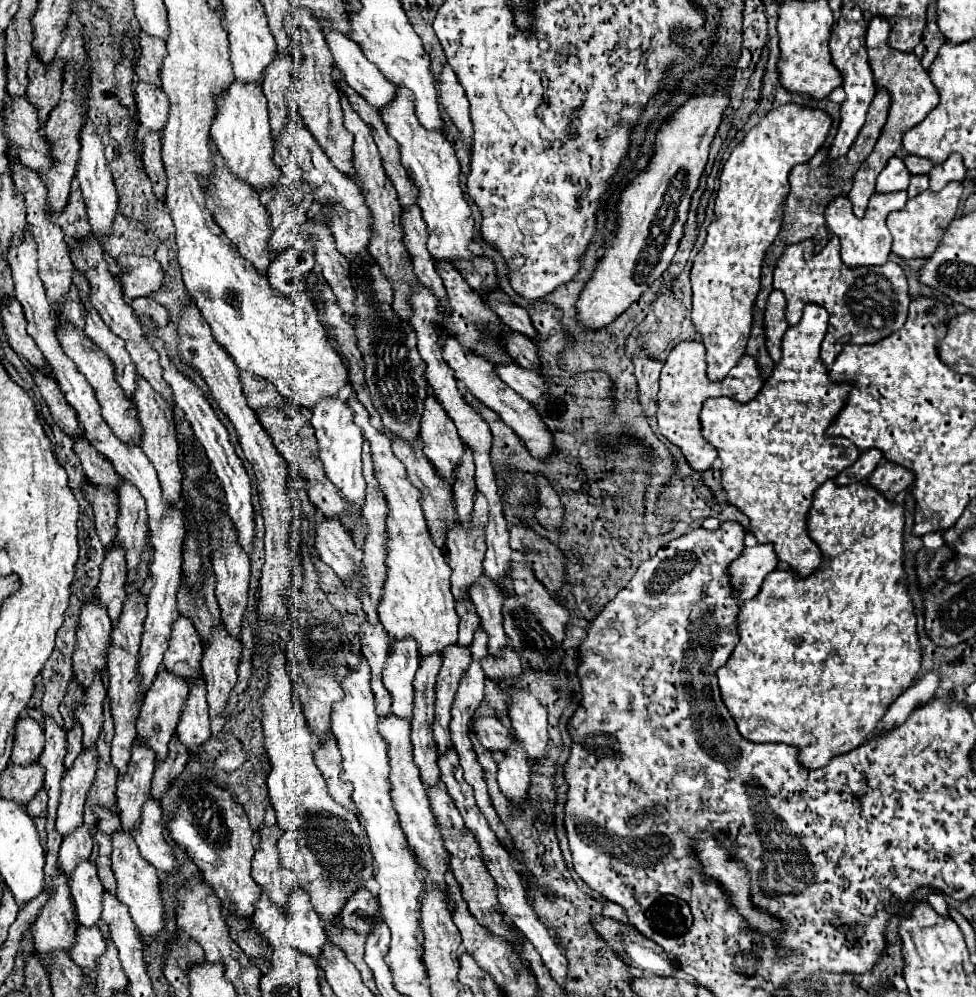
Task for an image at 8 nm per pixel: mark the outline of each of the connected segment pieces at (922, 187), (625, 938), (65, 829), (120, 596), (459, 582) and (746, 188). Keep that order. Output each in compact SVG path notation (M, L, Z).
M921 174L921 176L911 176L911 184L907 188L907 194L909 198L915 198L917 194L929 190L929 176L927 174Z
M595 916L591 922L595 924L595 930L599 930L599 934L609 942L609 946L623 958L623 962L627 962L627 966L657 976L673 976L679 970L659 944L643 938L643 934L639 934L639 930L635 930L631 924L603 916Z
M83 750L73 762L71 770L61 782L61 802L57 808L55 830L65 838L73 834L83 824L83 806L87 802L89 790L95 782L97 770L97 750Z
M117 544L111 550L107 550L99 582L99 602L107 608L107 614L113 624L117 624L119 614L123 610L123 602L127 598L125 584L127 584L127 562L123 548Z
M477 492L473 510L475 528L463 530L457 522L457 526L447 532L447 562L453 570L451 592L459 602L469 598L469 590L483 576L483 518L487 518L487 502Z
M783 104L745 134L723 166L715 198L715 218L707 228L707 240L691 268L691 320L703 336L701 340L707 348L707 376L711 380L723 380L745 354L759 294L761 264L767 248L783 226L789 172L793 164L813 158L823 146L831 126L833 118L825 110Z

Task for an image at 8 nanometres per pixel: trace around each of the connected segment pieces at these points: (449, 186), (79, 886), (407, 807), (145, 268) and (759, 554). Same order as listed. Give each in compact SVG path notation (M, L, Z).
M397 88L397 98L381 110L381 120L387 124L391 138L395 138L401 146L403 166L407 168L411 180L419 186L419 208L423 220L427 222L429 240L427 248L431 256L441 262L455 260L473 260L475 254L469 250L475 234L475 218L471 214L471 206L467 204L463 190L459 186L459 160L453 150L453 144L439 132L427 132L419 126L417 116L411 106L411 94L407 90Z
M91 862L79 864L69 878L69 886L79 924L97 926L103 912L103 892L105 892L97 876L97 868L91 866Z
M389 714L387 718L381 720L379 724L379 732L383 734L383 738L387 738L389 744L389 754L391 754L391 798L395 802L395 810L399 814L399 820L403 822L403 830L407 834L409 846L415 852L415 858L419 858L419 866L421 866L421 876L423 876L423 890L431 892L431 890L439 890L447 904L449 910L455 908L455 902L451 900L449 894L449 886L447 886L447 872L451 870L451 852L445 846L443 840L443 832L435 820L435 814L431 812L431 804L425 792L425 786L419 778L419 770L415 770L415 762L411 758L411 740L409 740L409 732L411 732L411 724L403 722L401 718L395 718L395 714Z
M123 254L119 264L123 266L123 296L127 300L149 296L163 286L165 272L155 258Z
M757 544L753 548L745 548L729 570L731 584L739 590L739 600L745 602L759 594L765 576L777 570L777 566L779 558L771 544Z

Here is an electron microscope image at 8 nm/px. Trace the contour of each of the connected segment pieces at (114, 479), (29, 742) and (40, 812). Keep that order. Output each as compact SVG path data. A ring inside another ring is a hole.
M83 438L75 440L75 452L83 464L83 470L85 470L85 476L89 478L89 482L95 482L97 486L107 486L113 492L117 490L115 486L119 486L119 476L115 474L115 468L103 454L99 454Z
M19 718L17 732L15 732L15 744L11 762L19 766L29 766L39 762L39 756L45 746L45 732L33 718Z
M41 790L41 794L37 794L37 798L33 798L27 804L27 812L29 816L45 816L47 812L47 792L45 790Z

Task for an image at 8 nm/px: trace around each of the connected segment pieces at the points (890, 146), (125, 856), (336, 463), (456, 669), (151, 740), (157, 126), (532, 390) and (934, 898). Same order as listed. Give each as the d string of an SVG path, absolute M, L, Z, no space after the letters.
M875 16L869 24L869 30L867 30L867 54L869 54L869 62L871 62L871 68L873 68L873 74L875 74L875 82L891 92L891 108L889 108L887 124L883 126L883 132L877 140L873 152L867 156L867 160L855 172L855 178L853 178L853 188L849 192L849 198L853 202L855 216L865 214L867 202L869 202L871 194L875 192L875 178L877 178L879 170L883 170L887 160L891 156L895 156L895 152L899 150L903 134L909 128L917 126L939 104L939 90L931 82L929 72L921 66L921 60L913 52L901 52L901 50L895 50L895 48L887 46L889 44L889 34L891 34L889 20L883 18L883 16Z
M119 830L113 834L113 854L111 854L111 868L117 878L117 898L129 908L133 922L137 924L139 934L147 940L157 936L165 930L165 904L161 898L161 886L157 870L141 856L135 840L131 834Z
M351 382L345 384L339 394L333 398L323 398L313 408L311 426L315 428L317 440L319 440L319 456L325 466L327 478L341 490L341 496L353 504L353 510L361 510L363 498L365 498L365 480L361 474L361 446L363 446L363 434L361 428L355 424L355 412L349 406L349 398L353 394Z
M455 644L455 650L447 650L447 654L443 654L443 666L437 678L437 700L435 700L435 740L437 740L437 750L439 756L445 756L451 748L453 748L453 740L451 740L451 708L453 708L453 700L459 688L459 682L463 678L463 674L467 672L471 664L471 654L467 654L467 650L463 650L461 646Z
M161 670L157 674L157 678L153 680L151 688L147 690L143 710L139 712L139 718L137 718L137 738L143 746L151 748L157 754L159 762L165 760L169 754L169 742L181 720L183 708L187 704L187 696L189 696L189 684L179 676L171 676L171 672L167 672L167 670Z
M137 82L135 86L135 102L139 112L139 136L145 132L159 132L163 134L169 118L169 98L163 90Z
M519 364L497 366L495 370L509 388L513 388L519 396L523 396L529 402L537 402L547 394L547 382L545 378L541 378L541 374L523 370Z
M935 892L931 893L928 896L927 901L938 914L949 917L948 906L943 898L943 895Z

